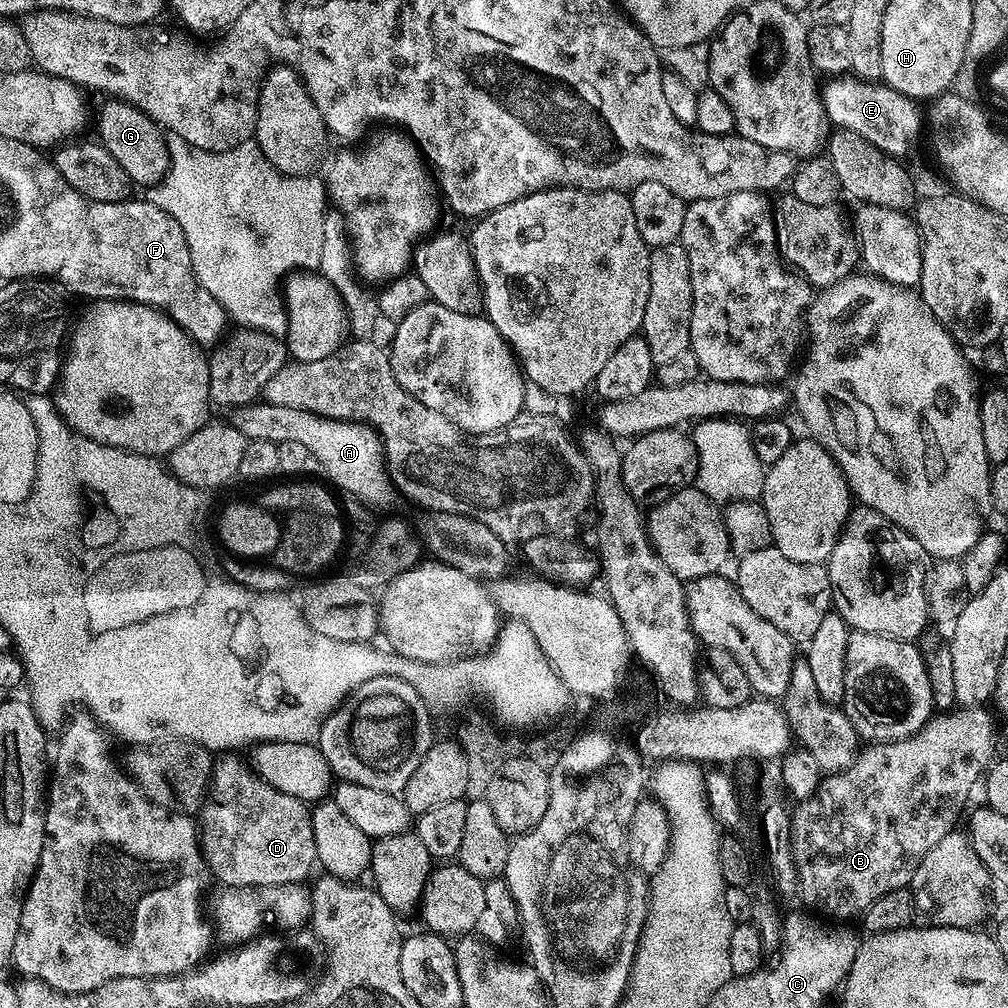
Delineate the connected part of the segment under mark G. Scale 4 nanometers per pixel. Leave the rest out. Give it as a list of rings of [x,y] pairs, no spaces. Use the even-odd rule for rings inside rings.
[[[108,98],[105,101],[100,110],[100,122],[96,126],[100,131],[99,143],[112,155],[114,162],[118,162],[122,170],[126,170],[133,185],[140,187],[141,184],[141,189],[147,190],[159,184],[168,173],[168,167],[172,165],[168,141],[160,125],[125,100]]]

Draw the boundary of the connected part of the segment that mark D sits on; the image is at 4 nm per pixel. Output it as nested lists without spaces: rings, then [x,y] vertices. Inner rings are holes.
[[[224,754],[212,765],[208,793],[198,813],[198,839],[207,871],[229,888],[299,883],[317,863],[309,805],[274,790],[244,760],[240,754]]]

